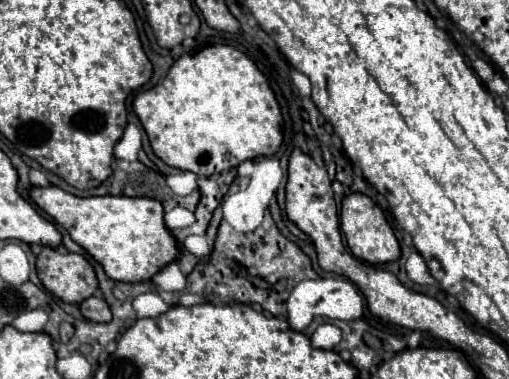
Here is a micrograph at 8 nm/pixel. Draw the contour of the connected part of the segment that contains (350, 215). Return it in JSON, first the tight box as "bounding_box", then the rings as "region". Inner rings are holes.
{"bounding_box":[341,194,401,264],"region":[[[349,194],[343,198],[341,202],[341,230],[345,234],[345,240],[347,240],[347,246],[351,250],[351,254],[355,258],[359,258],[361,262],[367,262],[367,264],[385,264],[385,262],[393,262],[401,256],[401,250],[399,250],[399,242],[383,214],[383,210],[365,194]]]}

